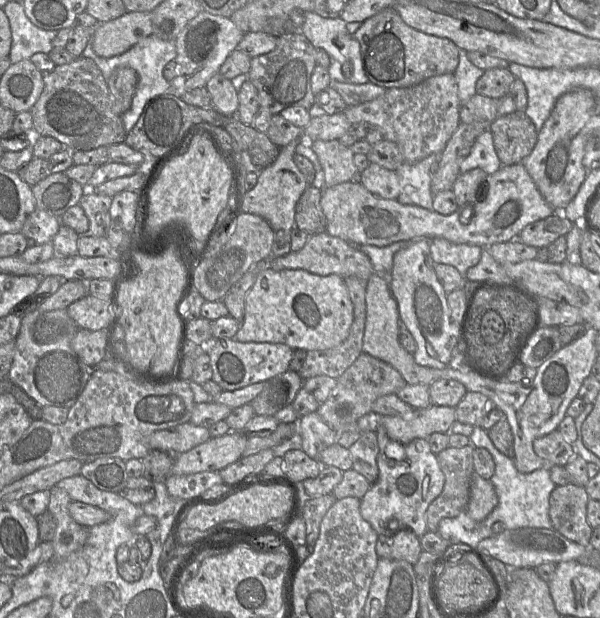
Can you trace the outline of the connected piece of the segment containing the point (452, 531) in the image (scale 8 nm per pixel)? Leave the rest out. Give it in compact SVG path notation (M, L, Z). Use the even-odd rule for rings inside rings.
M467 510L451 519L441 519L437 533L445 539L452 540L454 543L465 543L474 549L480 541L495 535L492 527L487 528L485 523L476 523L468 515Z

